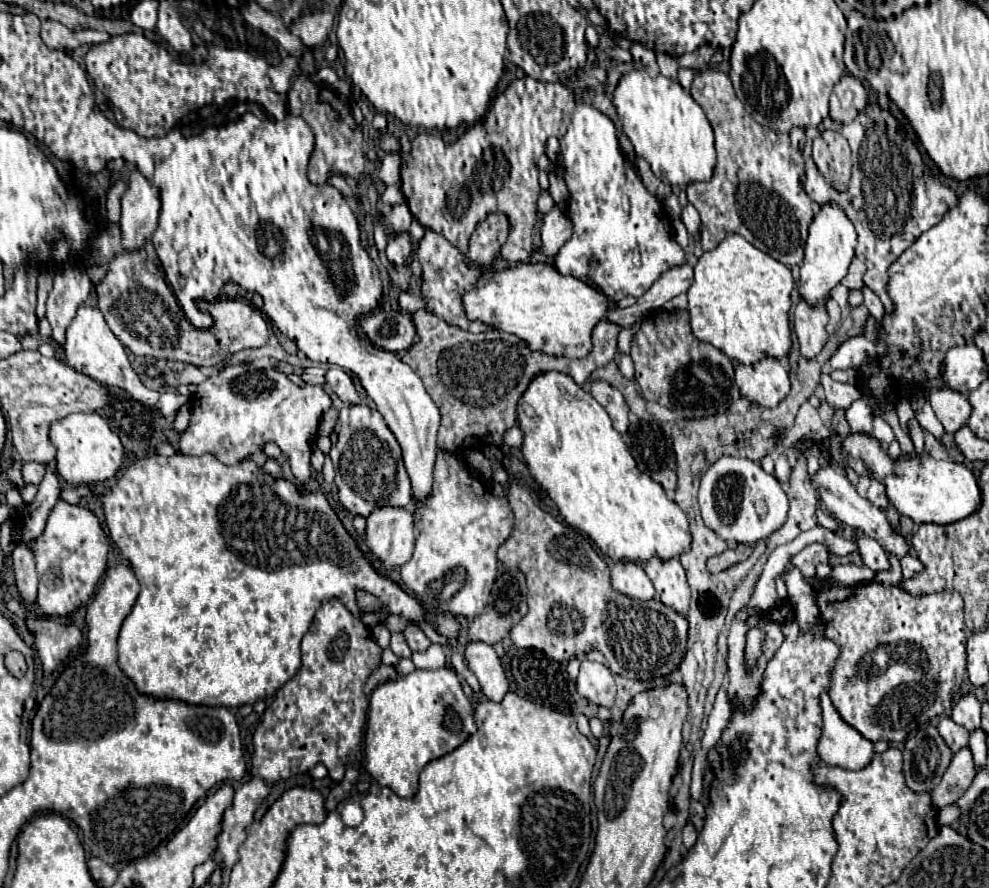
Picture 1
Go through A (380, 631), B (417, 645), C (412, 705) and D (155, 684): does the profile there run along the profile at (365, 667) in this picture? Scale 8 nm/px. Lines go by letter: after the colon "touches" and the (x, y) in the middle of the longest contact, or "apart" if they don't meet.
A: touches (375, 639)
B: apart
C: touches (364, 728)
D: touches (309, 628)

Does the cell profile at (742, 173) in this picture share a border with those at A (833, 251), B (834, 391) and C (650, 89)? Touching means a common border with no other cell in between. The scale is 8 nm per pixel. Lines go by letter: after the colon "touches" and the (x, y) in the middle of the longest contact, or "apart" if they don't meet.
A: touches (807, 236)
B: apart
C: touches (714, 139)

